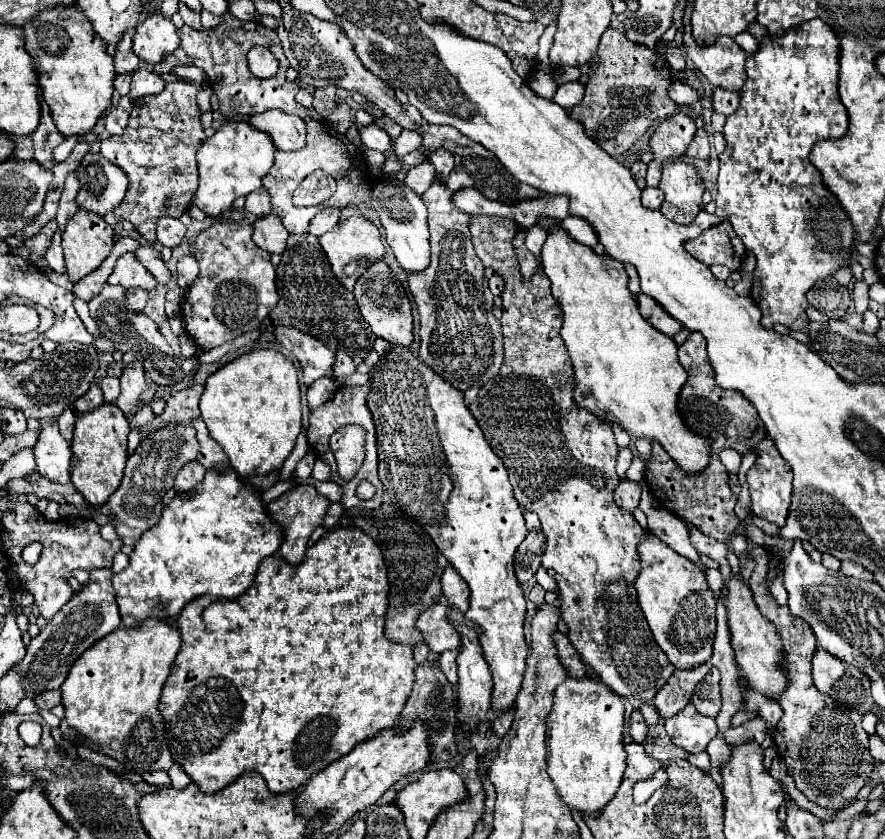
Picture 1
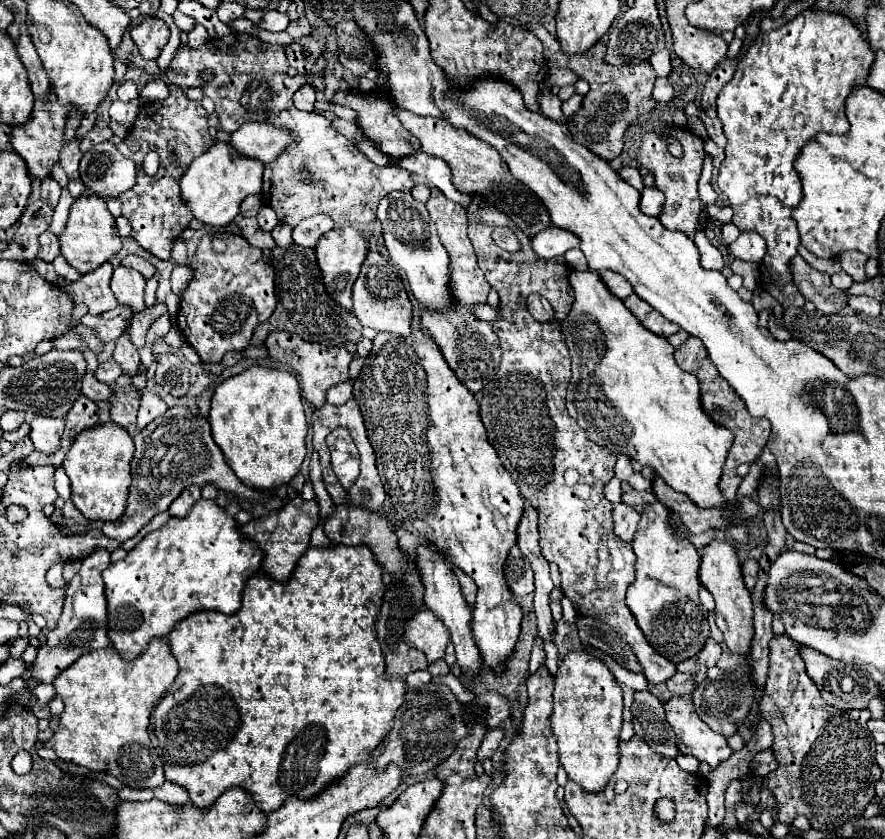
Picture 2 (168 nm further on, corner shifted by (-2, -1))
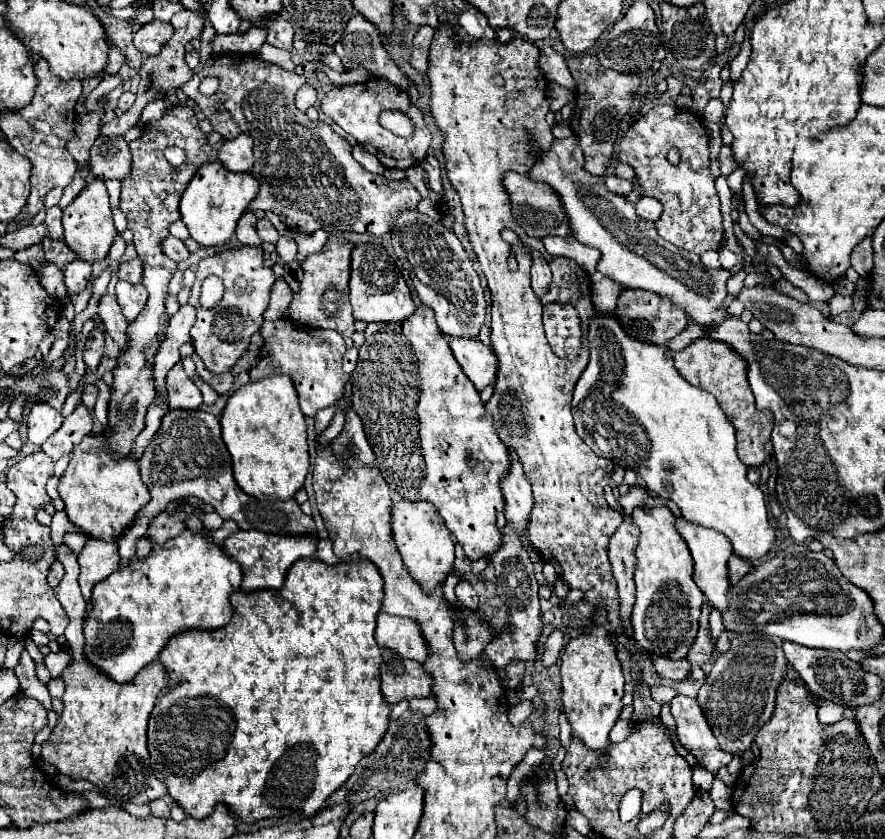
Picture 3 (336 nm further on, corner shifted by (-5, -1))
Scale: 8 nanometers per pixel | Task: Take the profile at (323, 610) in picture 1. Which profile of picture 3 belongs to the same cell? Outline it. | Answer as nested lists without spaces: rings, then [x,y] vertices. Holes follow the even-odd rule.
[[[359,553],[351,557],[347,563],[327,565],[319,559],[299,559],[291,565],[285,585],[281,589],[261,589],[261,591],[235,591],[231,595],[233,605],[233,619],[229,625],[219,629],[189,629],[177,633],[169,639],[167,647],[161,651],[159,661],[165,665],[169,673],[169,685],[165,695],[157,701],[147,729],[147,745],[151,753],[151,767],[157,771],[155,775],[167,785],[169,795],[185,809],[187,815],[195,819],[205,819],[213,813],[215,803],[225,803],[231,811],[243,819],[245,823],[253,823],[265,817],[311,817],[319,809],[323,809],[325,801],[337,791],[355,771],[359,759],[375,751],[379,741],[383,739],[389,727],[389,711],[391,705],[385,701],[381,693],[381,679],[379,679],[379,665],[381,665],[381,651],[375,641],[375,617],[381,609],[383,599],[383,577],[377,567],[363,559]]]

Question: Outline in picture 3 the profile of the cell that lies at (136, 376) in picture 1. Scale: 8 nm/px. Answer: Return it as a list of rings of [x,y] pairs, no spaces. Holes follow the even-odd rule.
[[[103,295],[99,301],[99,317],[105,325],[105,331],[115,339],[115,343],[119,345],[119,349],[127,349],[129,347],[129,335],[127,335],[127,327],[129,321],[125,319],[125,315],[119,309],[119,303],[115,301],[113,295]]]

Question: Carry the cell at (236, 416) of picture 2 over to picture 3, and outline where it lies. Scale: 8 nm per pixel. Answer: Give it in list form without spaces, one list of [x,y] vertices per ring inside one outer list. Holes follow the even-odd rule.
[[[269,375],[237,389],[221,413],[221,437],[233,459],[237,485],[253,497],[287,501],[303,487],[309,453],[307,423],[299,409],[299,397],[289,375]]]

